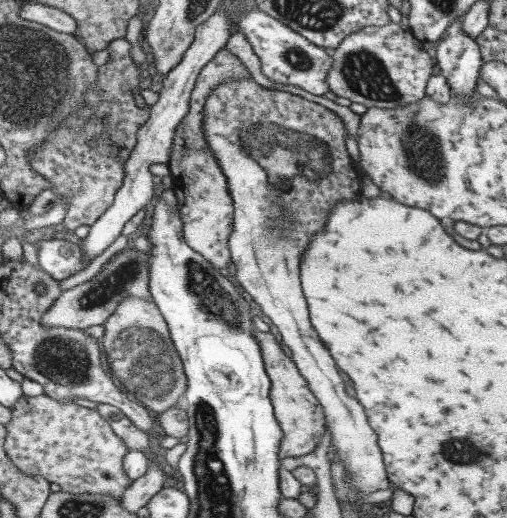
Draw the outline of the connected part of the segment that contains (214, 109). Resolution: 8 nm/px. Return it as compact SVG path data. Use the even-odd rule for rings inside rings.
M247 77L227 79L215 87L206 100L204 130L207 144L226 173L230 193L234 197L236 214L230 250L236 268L236 280L278 328L281 342L289 348L291 358L298 364L315 396L324 406L333 450L348 470L347 480L351 482L350 476L353 475L355 488L359 488L363 496L375 490L389 489L389 482L385 478L385 462L381 462L382 453L374 429L366 419L365 409L347 394L341 370L335 366L331 352L325 348L319 334L311 326L307 298L301 288L301 256L309 246L309 238L313 232L325 228L329 214L343 199L359 197L359 174L351 166L351 158L345 146L347 130L343 120L321 104L291 92L265 88L252 77Z

